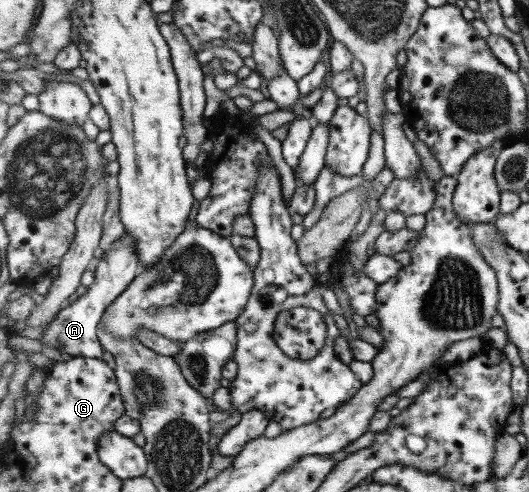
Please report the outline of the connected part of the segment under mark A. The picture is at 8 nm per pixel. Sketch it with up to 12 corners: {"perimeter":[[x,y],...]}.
{"perimeter":[[138,240],[97,253],[94,283],[65,306],[41,342],[103,358],[98,326],[138,277]]}

